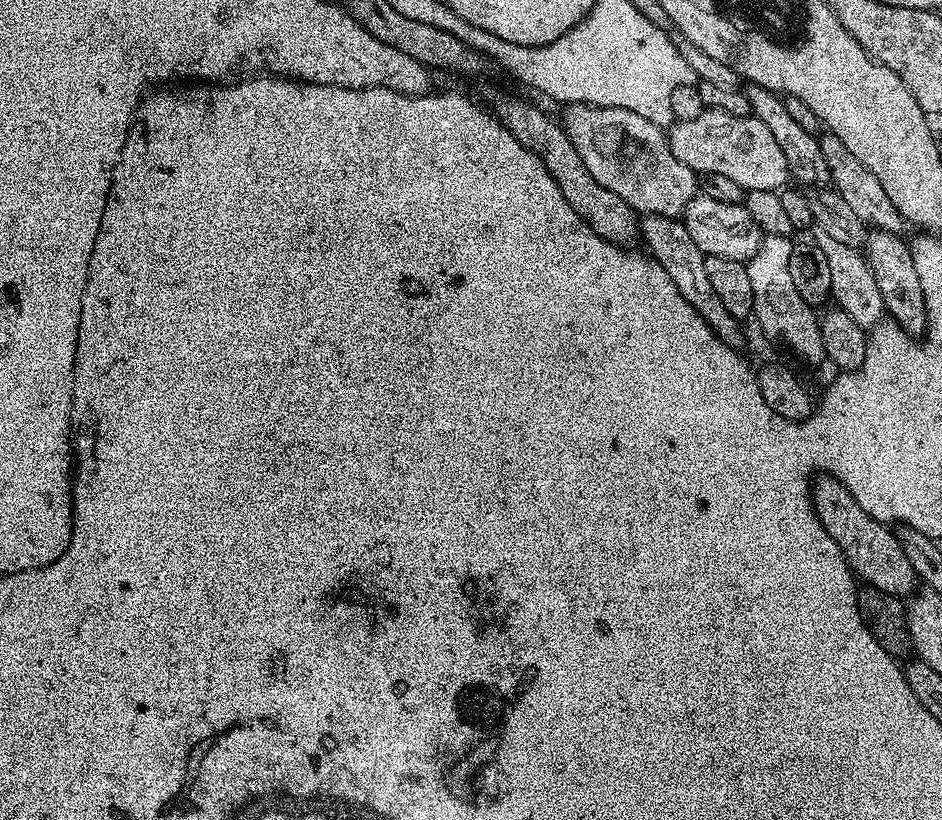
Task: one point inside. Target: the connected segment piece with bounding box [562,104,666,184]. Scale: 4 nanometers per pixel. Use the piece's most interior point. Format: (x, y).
(617, 130)

